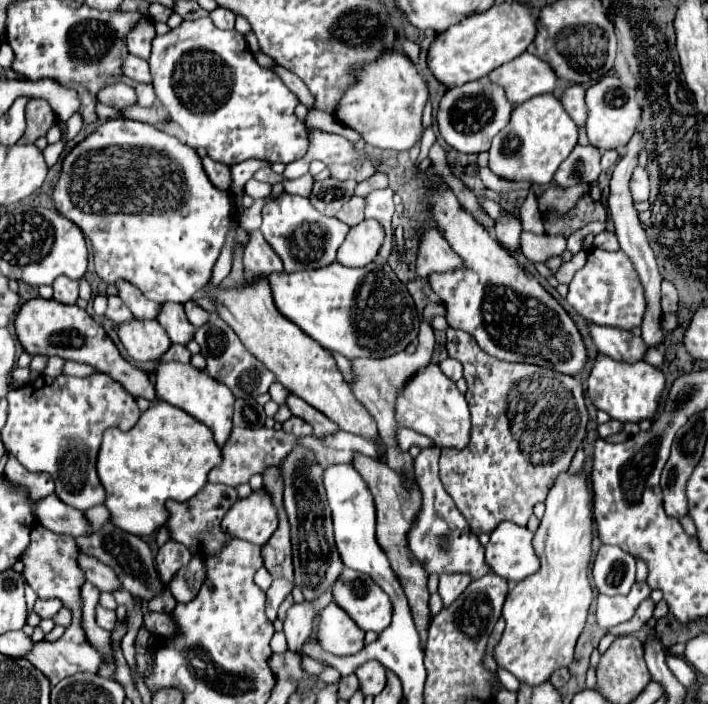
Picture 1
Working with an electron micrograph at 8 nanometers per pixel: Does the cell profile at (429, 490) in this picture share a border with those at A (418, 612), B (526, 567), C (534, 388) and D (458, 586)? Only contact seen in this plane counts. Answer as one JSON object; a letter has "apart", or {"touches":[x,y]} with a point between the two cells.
{"A":{"touches":[412,528]},"B":{"touches":[484,559]},"C":{"touches":[452,497]},"D":{"touches":[458,572]}}

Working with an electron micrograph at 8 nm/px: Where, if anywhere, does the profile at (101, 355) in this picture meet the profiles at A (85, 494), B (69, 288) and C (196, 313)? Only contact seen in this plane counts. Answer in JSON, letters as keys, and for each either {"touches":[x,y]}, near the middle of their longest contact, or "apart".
{"A":{"touches":[117,382]},"B":{"touches":[62,303]},"C":"apart"}

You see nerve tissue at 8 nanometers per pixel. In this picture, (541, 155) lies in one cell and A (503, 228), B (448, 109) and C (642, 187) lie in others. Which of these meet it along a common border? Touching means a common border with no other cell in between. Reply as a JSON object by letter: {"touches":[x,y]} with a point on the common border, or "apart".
{"A":"apart","B":{"touches":[501,129]},"C":"apart"}

